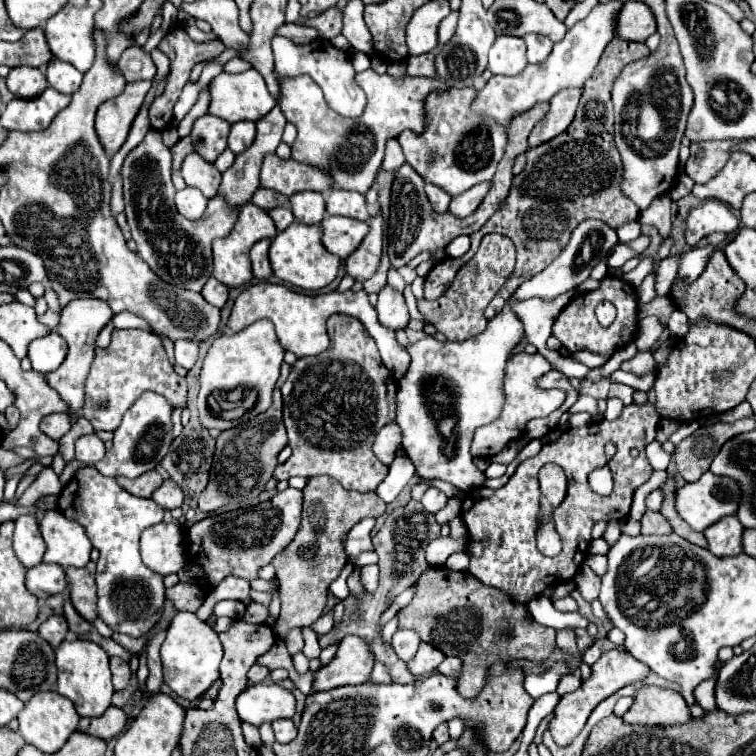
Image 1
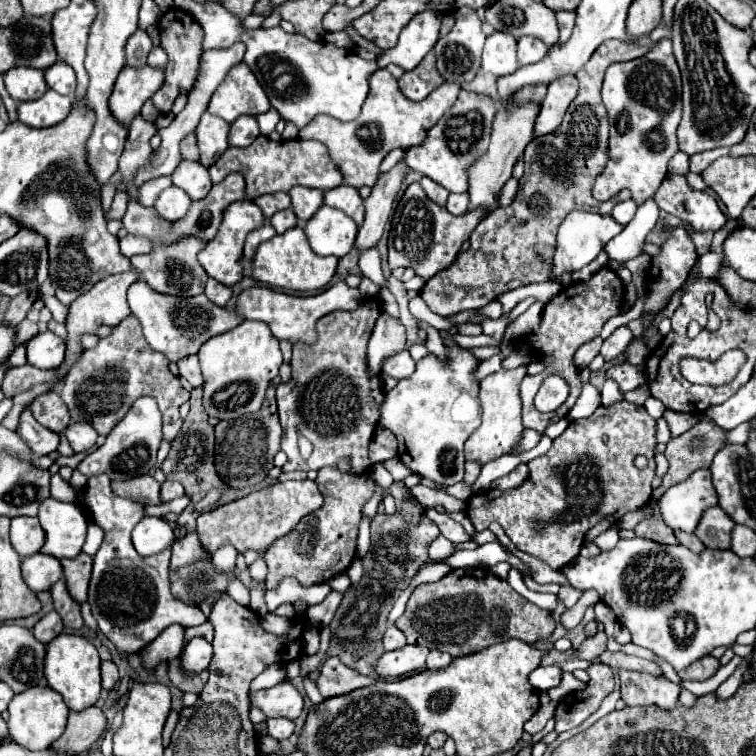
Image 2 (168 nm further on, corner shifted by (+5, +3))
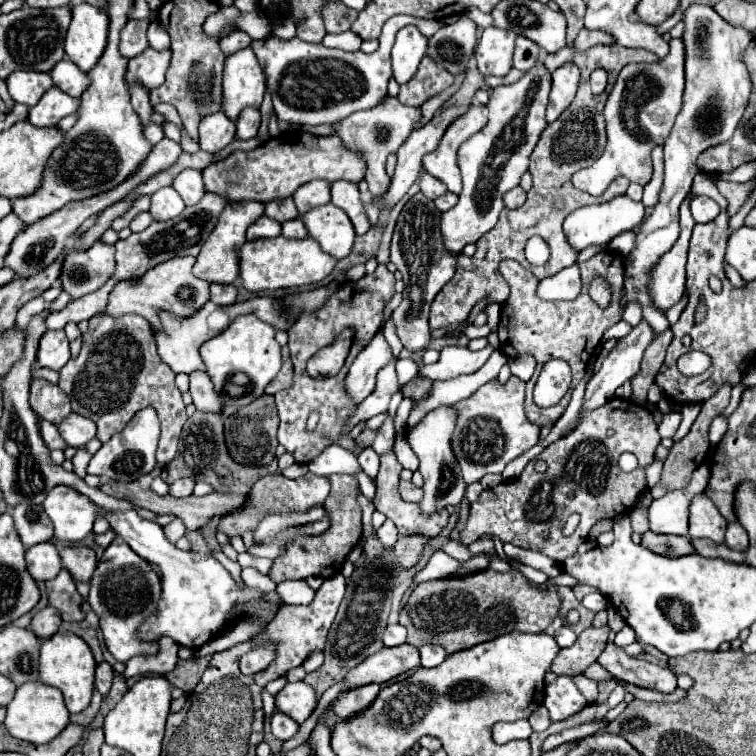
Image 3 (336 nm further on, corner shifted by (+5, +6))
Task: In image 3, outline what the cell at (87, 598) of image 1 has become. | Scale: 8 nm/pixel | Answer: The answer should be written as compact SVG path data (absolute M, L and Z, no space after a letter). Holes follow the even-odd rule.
M64 546L60 554L62 554L64 566L72 574L76 574L74 580L90 580L92 572L94 572L94 568L98 564L96 552L92 548L88 548L88 546ZM68 552L70 554L74 552L74 556L68 556Z

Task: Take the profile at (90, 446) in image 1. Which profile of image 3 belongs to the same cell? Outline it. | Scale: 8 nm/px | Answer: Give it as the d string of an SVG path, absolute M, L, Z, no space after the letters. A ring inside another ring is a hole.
M70 414L60 422L60 436L66 440L68 446L82 448L96 436L96 424L80 414Z

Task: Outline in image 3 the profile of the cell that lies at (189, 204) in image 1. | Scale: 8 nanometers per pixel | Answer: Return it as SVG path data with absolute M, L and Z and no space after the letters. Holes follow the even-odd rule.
M172 186L160 188L158 192L154 192L152 196L152 204L150 204L150 214L156 222L166 222L172 220L174 216L180 216L182 210L186 208L182 198L178 196L178 192Z

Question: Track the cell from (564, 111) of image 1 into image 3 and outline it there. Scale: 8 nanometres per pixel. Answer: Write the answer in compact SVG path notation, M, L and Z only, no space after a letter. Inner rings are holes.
M574 62L564 64L552 72L552 92L550 92L548 112L546 112L548 124L554 122L570 106L570 102L576 96L578 84L580 84L580 70Z

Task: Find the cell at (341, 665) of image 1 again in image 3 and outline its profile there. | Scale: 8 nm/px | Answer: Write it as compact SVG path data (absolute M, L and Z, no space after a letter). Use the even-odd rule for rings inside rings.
M368 684L368 686L360 686L360 688L354 688L354 690L342 692L342 696L338 696L338 700L332 702L336 716L340 720L354 718L356 714L370 708L370 704L376 700L380 690L382 690L380 684Z

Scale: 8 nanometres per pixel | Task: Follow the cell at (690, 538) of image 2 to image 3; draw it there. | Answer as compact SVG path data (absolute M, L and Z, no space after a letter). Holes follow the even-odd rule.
M692 540L692 546L700 556L722 558L726 562L744 562L744 554L726 548L726 544L714 544L712 540Z

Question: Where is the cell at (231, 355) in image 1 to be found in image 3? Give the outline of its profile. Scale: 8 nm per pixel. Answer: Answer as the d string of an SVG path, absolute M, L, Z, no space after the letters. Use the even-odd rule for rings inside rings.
M246 314L246 316L238 316L236 320L232 320L226 330L222 330L218 336L210 338L206 344L200 346L202 360L208 368L208 376L212 378L214 390L218 394L224 392L226 380L236 372L248 374L248 378L252 380L252 386L254 386L252 394L256 394L256 396L264 394L264 388L278 374L280 364L282 364L280 344L274 340L274 332L276 330L270 324L258 320L258 316Z

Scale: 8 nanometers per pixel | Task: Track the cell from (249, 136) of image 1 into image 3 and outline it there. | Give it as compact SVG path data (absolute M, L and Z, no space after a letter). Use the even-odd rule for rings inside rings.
M244 108L236 120L236 136L240 140L250 140L258 134L258 128L260 128L260 110L258 108Z

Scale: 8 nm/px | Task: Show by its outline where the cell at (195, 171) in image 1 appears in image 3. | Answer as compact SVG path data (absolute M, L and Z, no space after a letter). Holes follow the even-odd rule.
M182 170L176 178L174 178L174 190L182 196L186 206L194 206L202 196L204 196L204 182L202 182L202 174L198 170Z

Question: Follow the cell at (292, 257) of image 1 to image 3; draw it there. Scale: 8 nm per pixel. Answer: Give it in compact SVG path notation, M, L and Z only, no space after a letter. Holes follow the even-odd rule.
M284 236L276 238L260 238L254 242L246 242L238 250L238 264L240 264L240 280L242 286L250 292L260 290L278 290L278 288L298 288L322 282L326 276L332 274L336 266L336 258L322 252L320 244L312 238L306 240L290 240Z

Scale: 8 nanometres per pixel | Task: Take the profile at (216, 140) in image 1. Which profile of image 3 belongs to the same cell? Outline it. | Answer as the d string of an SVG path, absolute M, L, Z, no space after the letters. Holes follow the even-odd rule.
M222 112L206 116L200 122L198 130L200 130L200 148L212 154L226 148L236 136L236 124L228 120L228 116Z

